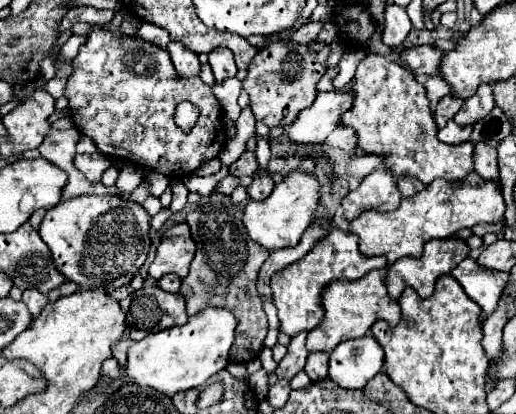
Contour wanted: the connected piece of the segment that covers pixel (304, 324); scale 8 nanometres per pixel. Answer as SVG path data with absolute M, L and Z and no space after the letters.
M333 229L329 237L325 237L321 243L309 251L301 261L285 267L283 271L275 273L271 279L271 289L273 289L273 301L279 311L279 321L281 321L281 333L285 335L297 335L301 331L311 331L321 325L323 321L323 307L321 307L321 293L323 289L337 279L361 279L373 269L387 267L385 257L361 257L357 249L357 235Z

